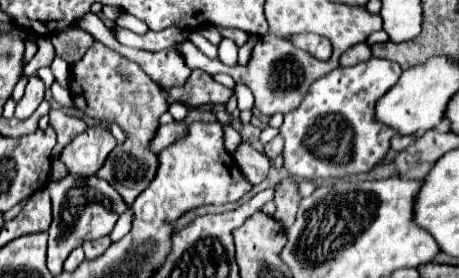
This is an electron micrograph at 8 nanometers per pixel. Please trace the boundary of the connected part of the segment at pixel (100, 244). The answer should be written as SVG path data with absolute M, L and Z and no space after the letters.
M100 237L100 239L94 239L94 241L86 241L82 247L86 251L86 259L96 259L98 255L102 255L108 247L110 247L110 237Z

